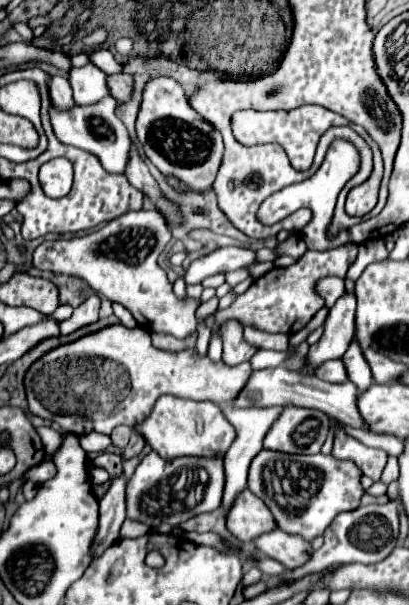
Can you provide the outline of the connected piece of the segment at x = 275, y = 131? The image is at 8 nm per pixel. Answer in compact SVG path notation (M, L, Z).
M303 105L303 107L293 109L293 111L265 111L265 113L241 111L241 113L233 115L231 123L233 123L233 135L243 145L259 145L259 143L283 145L283 149L287 151L287 155L291 159L291 165L295 165L299 171L311 167L317 143L327 129L339 127L339 125L351 125L341 115L337 115L329 109L323 109L319 105Z

